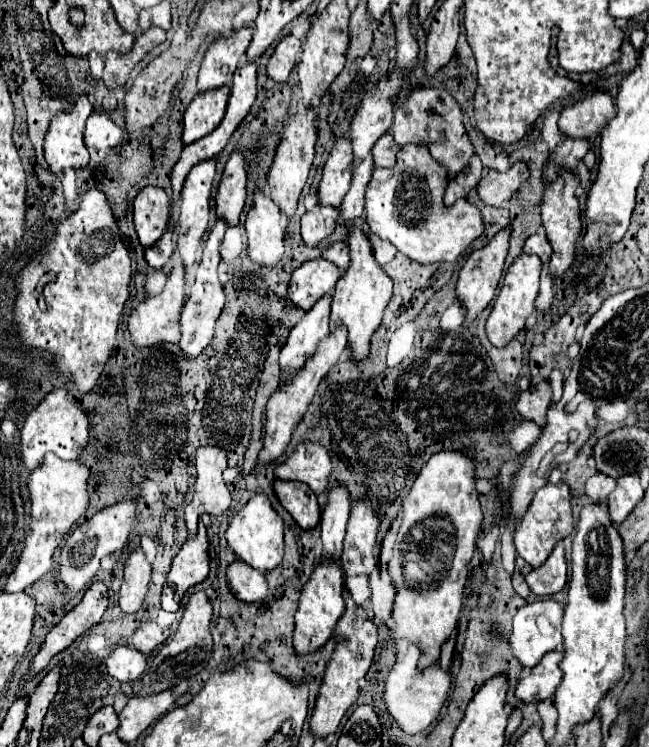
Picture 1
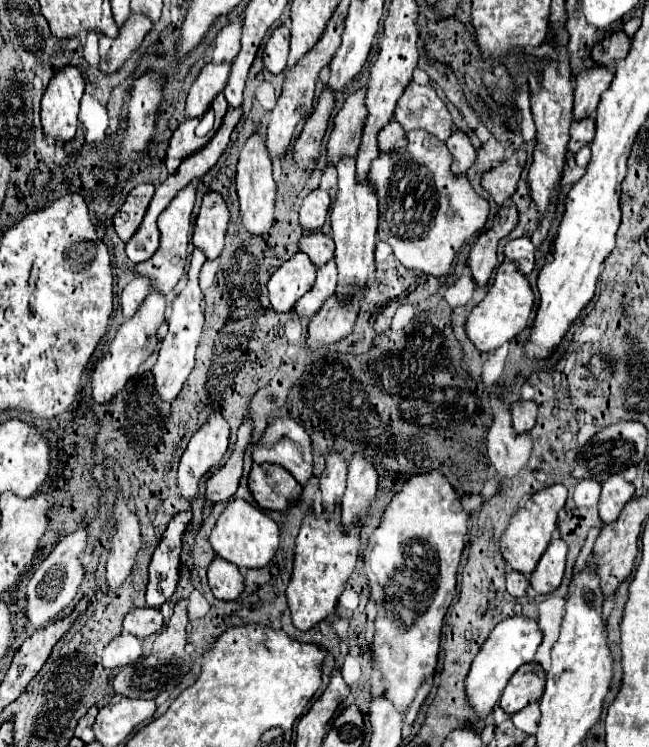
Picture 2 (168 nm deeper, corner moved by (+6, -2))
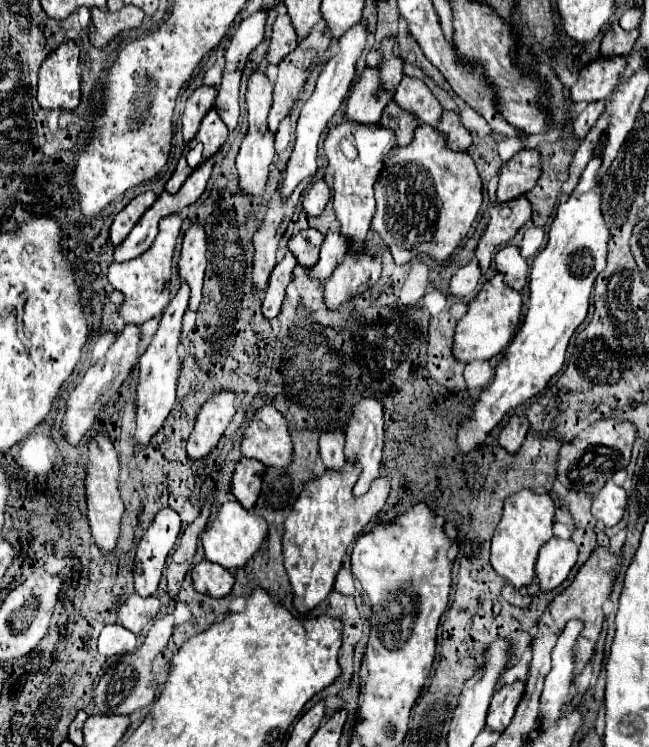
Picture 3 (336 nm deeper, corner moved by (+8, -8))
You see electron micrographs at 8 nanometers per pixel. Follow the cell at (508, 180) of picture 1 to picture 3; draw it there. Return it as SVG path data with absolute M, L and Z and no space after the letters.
M522 149L500 169L500 181L496 197L500 203L516 199L528 193L540 177L540 153L536 149Z

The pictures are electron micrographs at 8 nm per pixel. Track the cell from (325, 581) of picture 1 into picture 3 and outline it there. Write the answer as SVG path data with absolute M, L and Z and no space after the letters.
M336 427L332 433L326 431L320 435L320 457L326 467L322 477L312 479L304 485L300 499L296 499L290 515L284 521L284 565L294 587L294 605L300 615L314 609L334 587L334 579L338 569L342 567L342 559L350 541L354 541L364 527L382 511L388 493L390 493L390 477L378 477L370 491L362 497L354 497L352 489L360 477L360 467L346 459L344 463L344 429Z

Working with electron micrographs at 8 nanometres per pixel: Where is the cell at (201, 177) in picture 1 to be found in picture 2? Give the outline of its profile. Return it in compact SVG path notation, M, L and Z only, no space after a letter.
M190 183L186 185L186 189L182 189L174 199L172 203L166 207L166 211L162 211L162 215L158 217L158 229L160 229L160 247L158 251L154 253L152 259L148 259L146 263L140 263L136 265L136 271L140 275L146 275L150 277L154 283L156 283L156 289L162 291L164 295L168 291L172 291L180 277L184 275L184 267L186 267L186 255L188 255L188 243L190 243L190 233L192 233L192 209L194 209L194 203L196 203L196 185Z

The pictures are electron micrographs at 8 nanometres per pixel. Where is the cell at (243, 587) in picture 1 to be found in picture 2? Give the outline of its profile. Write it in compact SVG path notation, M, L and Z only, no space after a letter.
M216 557L208 567L208 585L216 599L236 601L244 591L244 575L236 565Z

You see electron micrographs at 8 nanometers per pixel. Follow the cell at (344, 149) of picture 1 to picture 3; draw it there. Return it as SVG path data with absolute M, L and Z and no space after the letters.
M364 67L362 75L358 77L358 81L350 91L346 117L358 123L374 123L374 121L378 123L384 107L392 99L394 93L384 89L380 83L378 67Z

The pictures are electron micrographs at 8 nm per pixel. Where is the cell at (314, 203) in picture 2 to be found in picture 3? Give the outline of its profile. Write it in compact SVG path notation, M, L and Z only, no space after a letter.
M324 179L312 183L312 187L308 189L308 193L304 195L304 211L310 215L320 215L324 211L324 207L330 201L330 189L326 185Z

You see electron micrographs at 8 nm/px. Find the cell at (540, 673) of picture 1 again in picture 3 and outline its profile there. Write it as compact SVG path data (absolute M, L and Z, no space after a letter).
M516 681L512 685L504 685L496 695L492 695L492 703L488 707L486 715L486 727L492 731L504 731L516 711L516 705L520 703L524 693L524 683Z

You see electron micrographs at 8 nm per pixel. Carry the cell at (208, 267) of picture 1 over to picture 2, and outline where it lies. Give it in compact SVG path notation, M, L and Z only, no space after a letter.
M194 249L190 269L188 269L188 283L172 305L172 313L168 315L168 333L162 341L162 347L158 351L158 361L152 369L154 387L164 401L172 401L180 393L184 381L188 379L188 375L194 369L194 355L196 355L196 347L200 343L202 329L204 329L204 307L202 307L204 293L198 285L198 275L200 275L200 269L202 269L204 261L206 261L206 255L200 249Z

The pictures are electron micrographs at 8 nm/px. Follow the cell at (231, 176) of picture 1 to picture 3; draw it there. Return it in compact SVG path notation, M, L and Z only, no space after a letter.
M190 225L188 233L182 239L182 251L178 259L178 275L182 283L190 287L190 301L188 309L196 311L200 305L202 293L202 279L206 271L206 233L202 225Z

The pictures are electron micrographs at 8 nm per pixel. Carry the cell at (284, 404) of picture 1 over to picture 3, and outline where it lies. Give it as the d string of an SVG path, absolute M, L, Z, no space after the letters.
M360 251L360 255L346 255L340 267L332 273L324 285L324 297L328 307L338 307L356 293L372 287L380 279L380 263L372 255Z

